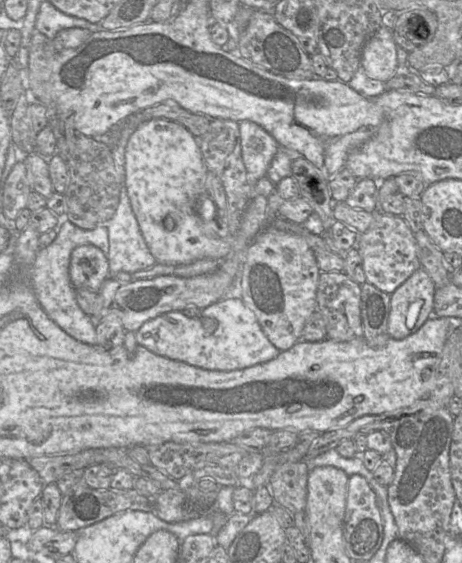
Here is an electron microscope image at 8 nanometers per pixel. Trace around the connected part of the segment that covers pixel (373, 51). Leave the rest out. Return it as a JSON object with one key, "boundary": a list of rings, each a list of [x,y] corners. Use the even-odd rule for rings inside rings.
{"boundary":[[[381,26],[363,46],[361,66],[366,75],[374,80],[387,82],[398,67],[396,42],[392,31]]]}

